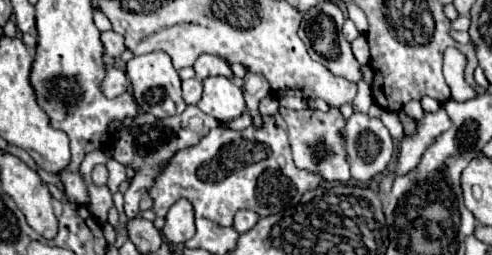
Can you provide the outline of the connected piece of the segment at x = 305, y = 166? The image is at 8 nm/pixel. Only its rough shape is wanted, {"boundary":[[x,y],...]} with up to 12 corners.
{"boundary":[[337,108],[287,110],[293,162],[325,182],[351,180]]}

